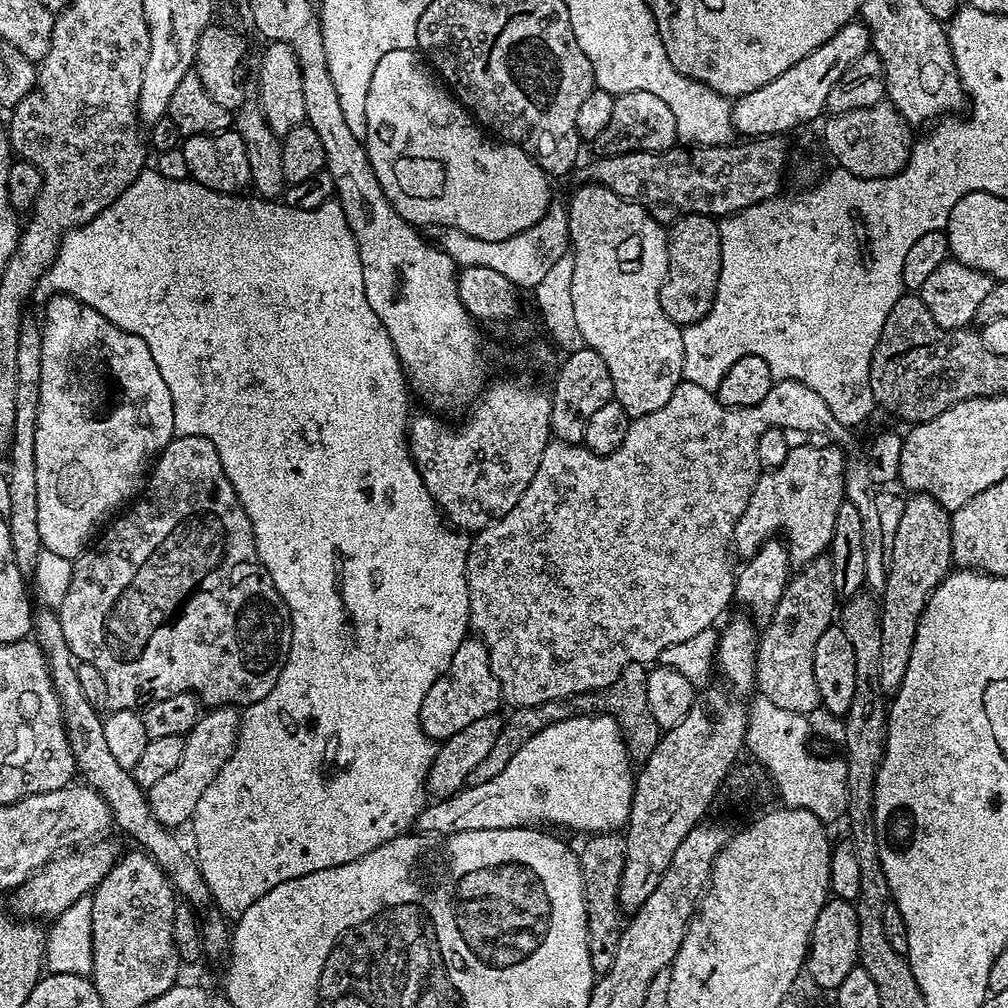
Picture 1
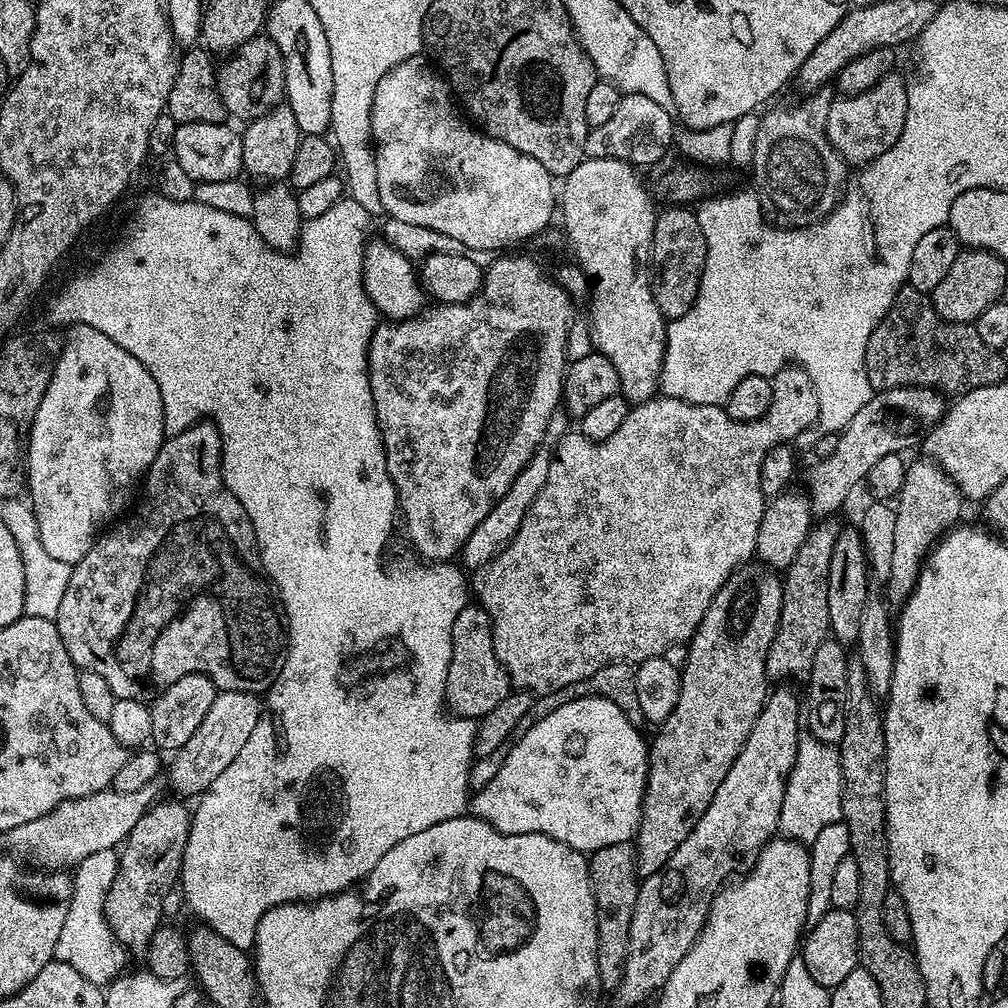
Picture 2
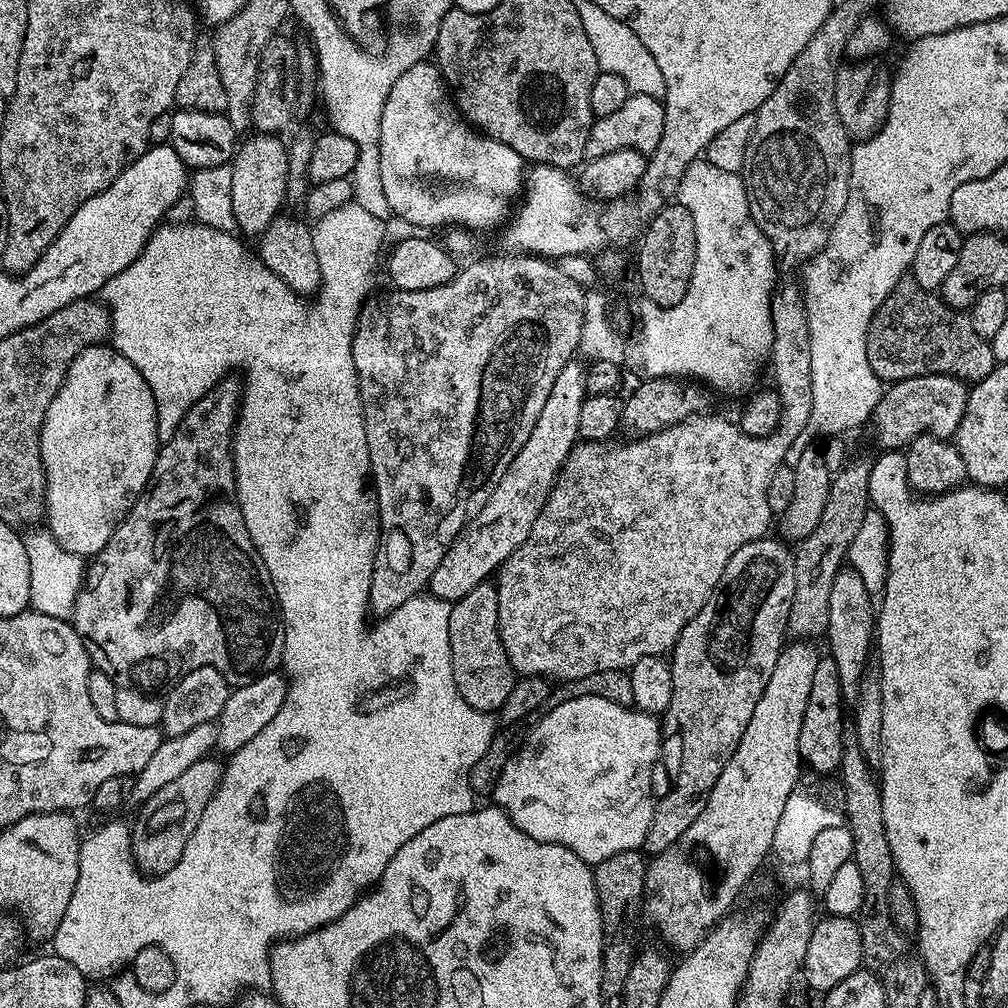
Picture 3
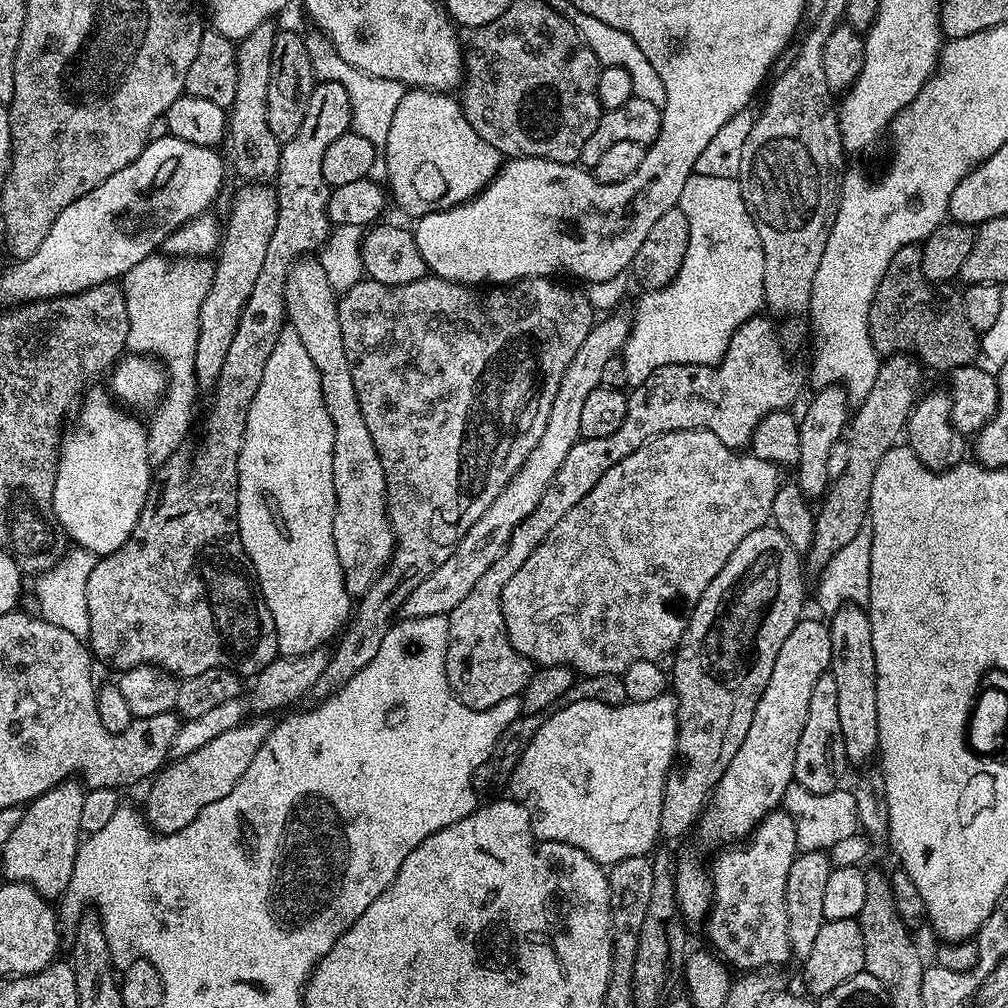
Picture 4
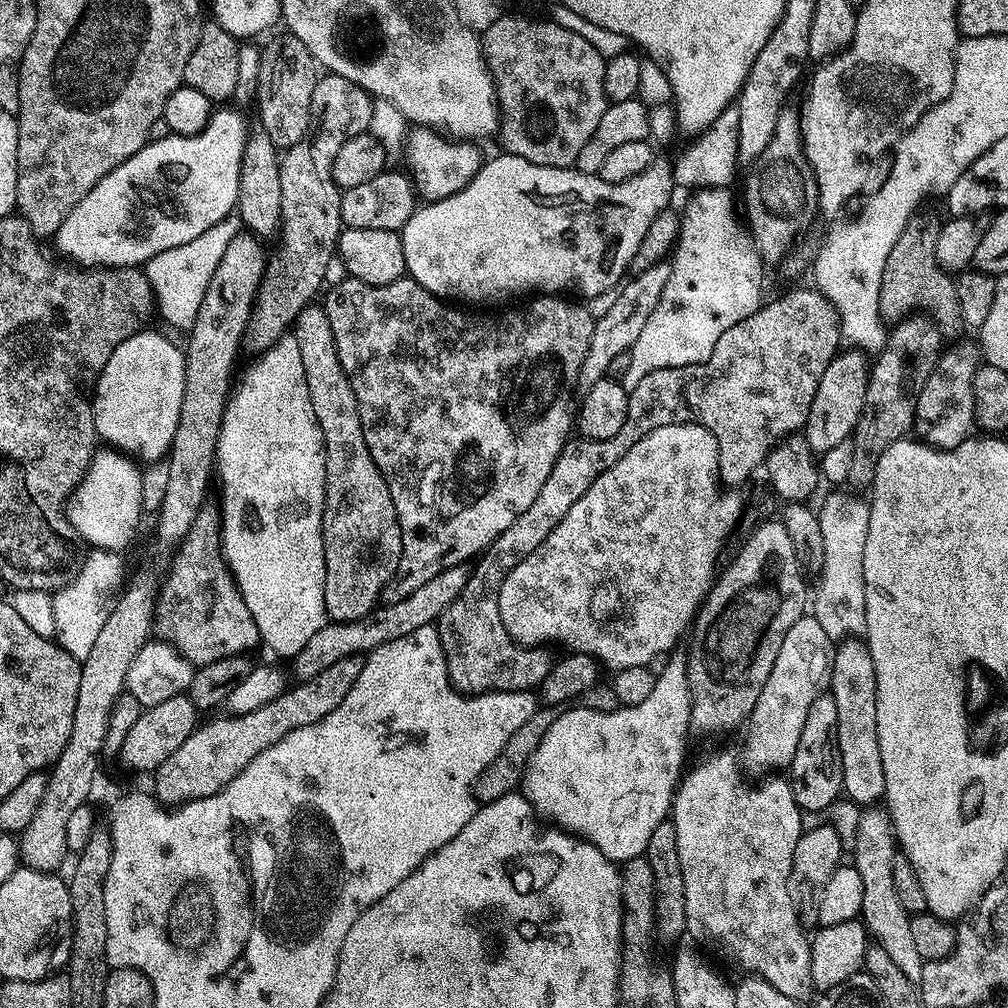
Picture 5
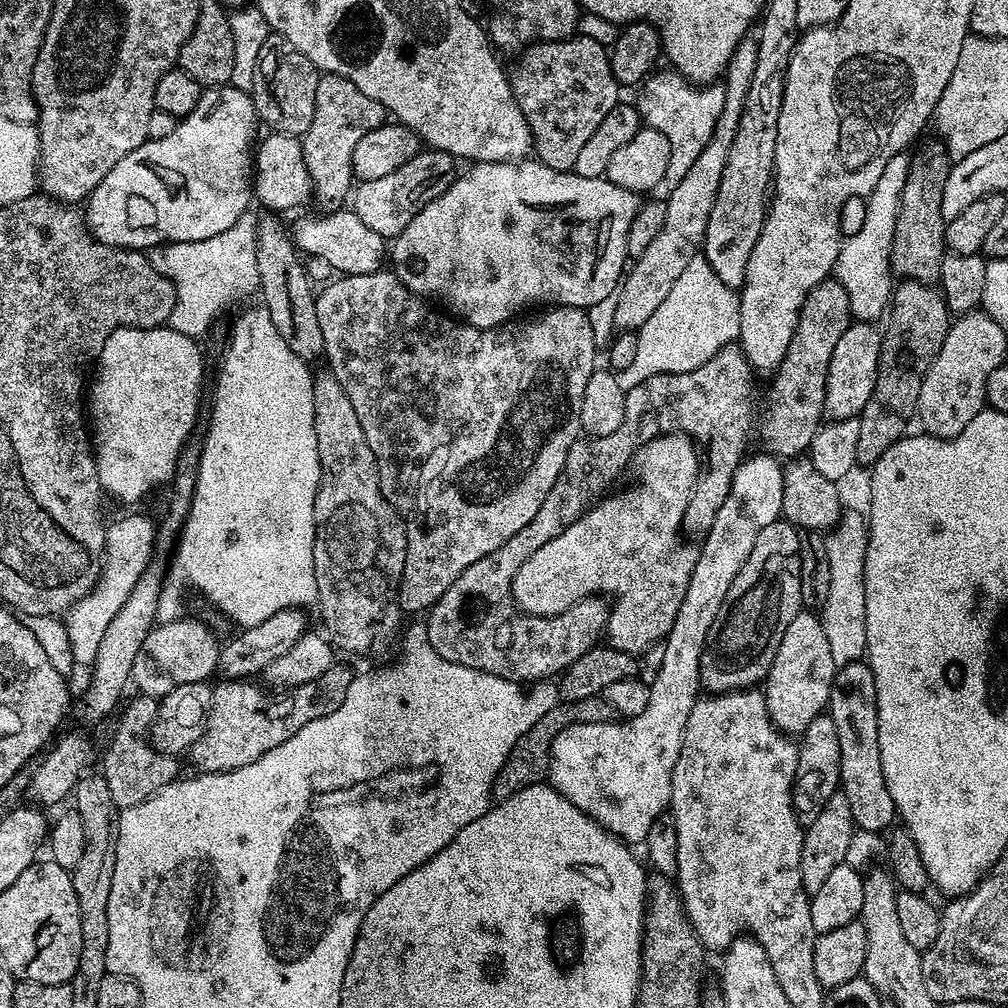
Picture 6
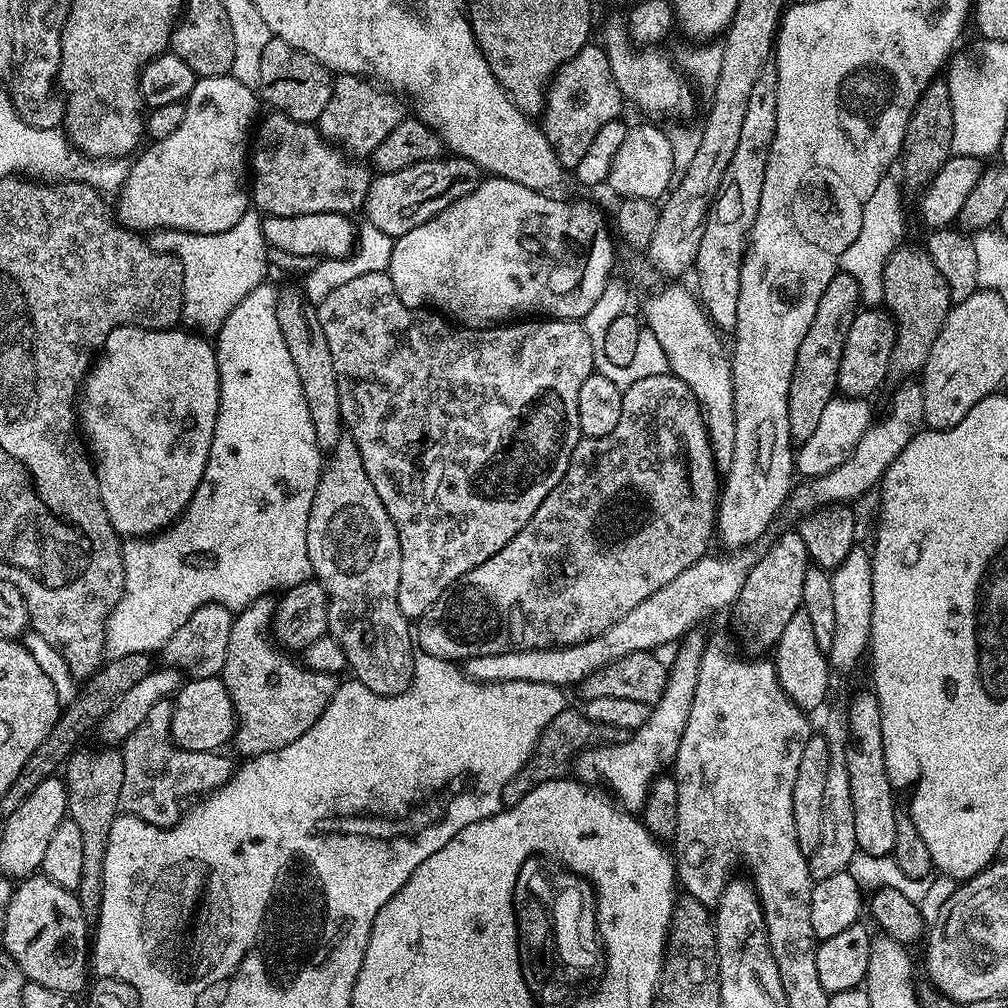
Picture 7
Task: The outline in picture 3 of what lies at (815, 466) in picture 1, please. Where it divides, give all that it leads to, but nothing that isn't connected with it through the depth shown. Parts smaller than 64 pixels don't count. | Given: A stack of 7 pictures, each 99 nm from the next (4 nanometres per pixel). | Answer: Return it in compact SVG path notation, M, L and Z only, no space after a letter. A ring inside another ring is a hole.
M926 374L889 383L880 397L878 406L872 411L870 429L876 435L876 440L884 450L900 450L910 441L919 436L938 436L941 438L955 437L958 426L966 414L969 385L963 380L947 376L946 374Z

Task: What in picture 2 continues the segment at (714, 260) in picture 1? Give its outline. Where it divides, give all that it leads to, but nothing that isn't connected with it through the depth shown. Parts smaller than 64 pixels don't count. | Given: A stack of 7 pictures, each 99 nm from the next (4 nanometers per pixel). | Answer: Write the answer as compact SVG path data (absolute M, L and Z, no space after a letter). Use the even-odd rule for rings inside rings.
M668 207L672 208L661 211L656 217L651 263L654 265L654 291L658 310L669 321L673 321L690 310L698 294L702 270L706 266L706 238L691 207Z

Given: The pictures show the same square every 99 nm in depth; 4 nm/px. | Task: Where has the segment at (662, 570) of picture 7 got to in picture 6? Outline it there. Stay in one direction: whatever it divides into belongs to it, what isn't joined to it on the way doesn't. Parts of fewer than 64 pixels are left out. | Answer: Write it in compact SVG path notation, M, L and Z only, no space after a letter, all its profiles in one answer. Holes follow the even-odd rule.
M731 343L718 350L718 354L714 354L714 358L707 360L701 368L678 374L658 374L627 389L624 393L626 418L622 418L622 426L614 430L614 434L576 440L566 454L566 462L562 466L562 474L558 474L558 482L550 486L546 502L538 506L538 514L534 514L534 518L530 518L530 522L526 522L526 526L522 526L522 530L518 530L514 538L498 546L498 550L486 554L486 558L478 558L474 566L466 566L466 570L462 570L462 574L454 578L452 585L437 598L436 603L427 609L426 631L430 646L434 646L434 650L442 654L442 658L446 658L446 662L482 670L486 674L514 680L524 686L537 680L559 677L571 664L578 662L582 654L597 647L605 635L608 622L609 605L603 599L580 600L570 606L570 610L562 610L562 614L557 616L530 616L521 612L512 598L512 579L518 574L522 562L526 562L526 558L534 554L534 550L546 546L550 538L558 538L558 534L562 534L566 526L570 526L581 514L587 512L593 502L601 499L613 487L611 484L619 478L620 471L627 464L629 467L633 463L642 445L665 434L690 436L697 445L702 446L706 463L686 506L683 531L693 532L696 538L703 537L710 530L710 526L714 526L714 518L718 518L718 510L722 510L722 502L726 502L726 494L730 494L732 475L746 455L744 443L748 440L748 427L752 424L752 384L748 381L748 372L750 373L750 365L744 359L743 348Z

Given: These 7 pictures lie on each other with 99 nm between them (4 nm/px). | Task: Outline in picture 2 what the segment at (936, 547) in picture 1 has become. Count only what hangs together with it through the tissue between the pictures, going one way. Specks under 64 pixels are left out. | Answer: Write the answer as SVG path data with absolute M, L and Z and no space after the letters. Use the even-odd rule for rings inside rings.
M927 458L919 459L905 467L904 482L894 500L894 555L890 558L890 570L886 573L886 596L896 606L903 605L906 597L911 594L934 541L943 537L961 519L959 516L963 514L966 505L966 498L958 486L936 463Z

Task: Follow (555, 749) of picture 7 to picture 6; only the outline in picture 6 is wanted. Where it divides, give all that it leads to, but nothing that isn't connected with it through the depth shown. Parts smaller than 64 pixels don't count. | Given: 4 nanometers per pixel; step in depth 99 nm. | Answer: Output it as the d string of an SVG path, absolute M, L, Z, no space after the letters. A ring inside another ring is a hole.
M600 695L581 700L557 702L554 710L542 714L542 718L538 718L538 722L534 722L534 726L530 726L530 730L526 730L522 738L518 738L514 750L510 750L502 770L498 770L492 783L493 801L499 802L510 798L518 794L518 790L526 790L526 786L534 786L547 777L548 763L552 757L552 743L554 738L558 738L558 734L562 734L562 730L566 730L566 726L582 722L612 722L616 719L615 710L607 705Z

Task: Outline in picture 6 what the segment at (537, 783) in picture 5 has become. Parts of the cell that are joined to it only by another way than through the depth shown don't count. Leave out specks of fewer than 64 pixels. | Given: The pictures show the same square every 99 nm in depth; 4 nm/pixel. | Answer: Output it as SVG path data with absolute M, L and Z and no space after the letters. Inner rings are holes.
M760 450L757 456L745 455L741 460L738 470L732 475L730 494L726 494L726 502L722 502L722 510L718 510L718 518L714 518L714 526L710 526L710 530L702 537L690 586L682 598L682 606L678 610L674 626L663 639L666 656L662 668L650 680L650 706L646 706L642 714L629 716L619 722L571 724L566 726L566 730L562 730L562 734L558 734L558 738L554 738L547 783L570 802L574 802L578 810L594 818L611 836L618 837L629 846L643 845L646 834L650 834L650 822L669 811L672 802L672 775L678 762L678 754L682 750L686 718L690 718L690 710L694 710L702 692L700 663L708 631L710 626L714 626L718 610L722 610L722 602L726 598L726 590L730 590L730 582L738 578L738 570L742 570L746 558L750 558L750 550L754 550L754 541L758 539L758 534L762 534L762 530L766 530L770 522L781 519L783 485L784 470L781 461L767 451Z

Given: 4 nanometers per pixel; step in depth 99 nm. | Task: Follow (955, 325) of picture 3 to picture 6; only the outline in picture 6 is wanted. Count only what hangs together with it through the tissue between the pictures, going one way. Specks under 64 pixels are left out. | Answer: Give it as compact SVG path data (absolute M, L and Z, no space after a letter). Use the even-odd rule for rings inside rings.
M943 143L924 148L909 163L906 182L900 195L892 239L892 271L906 280L936 282L940 279L940 264L946 255L945 220L942 218L942 186L948 177L950 157Z

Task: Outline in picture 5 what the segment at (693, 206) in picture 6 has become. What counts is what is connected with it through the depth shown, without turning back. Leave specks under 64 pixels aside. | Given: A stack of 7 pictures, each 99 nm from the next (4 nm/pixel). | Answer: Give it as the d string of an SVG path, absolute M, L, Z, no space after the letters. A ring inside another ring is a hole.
M661 262L650 266L645 272L635 273L631 277L632 281L629 279L619 285L618 291L611 297L613 298L612 305L601 316L598 316L594 334L590 334L590 346L586 350L580 367L579 383L581 385L587 386L605 379L609 375L610 362L614 362L618 354L631 350L638 334L642 334L642 326L646 326L650 314L654 314L671 273L671 263Z

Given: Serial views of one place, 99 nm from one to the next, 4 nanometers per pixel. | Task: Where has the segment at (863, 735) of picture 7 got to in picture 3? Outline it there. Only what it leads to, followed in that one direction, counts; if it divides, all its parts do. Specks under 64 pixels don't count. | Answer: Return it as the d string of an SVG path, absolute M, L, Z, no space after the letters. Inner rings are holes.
M841 567L840 572L834 578L834 586L830 586L830 614L828 615L828 640L827 655L832 657L834 666L838 666L838 682L845 701L855 701L859 694L860 684L864 680L865 673L869 671L868 655L874 652L874 596L866 584L862 582L860 575L852 568Z

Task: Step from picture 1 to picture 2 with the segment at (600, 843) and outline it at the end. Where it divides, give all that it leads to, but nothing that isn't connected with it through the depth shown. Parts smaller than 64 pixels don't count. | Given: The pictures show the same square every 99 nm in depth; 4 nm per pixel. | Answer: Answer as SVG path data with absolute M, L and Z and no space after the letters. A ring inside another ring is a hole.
M618 842L603 846L591 853L587 861L588 877L596 903L596 929L598 930L598 978L605 993L615 992L622 982L624 963L630 942L630 918L634 918L638 877L636 874L636 845L632 842Z

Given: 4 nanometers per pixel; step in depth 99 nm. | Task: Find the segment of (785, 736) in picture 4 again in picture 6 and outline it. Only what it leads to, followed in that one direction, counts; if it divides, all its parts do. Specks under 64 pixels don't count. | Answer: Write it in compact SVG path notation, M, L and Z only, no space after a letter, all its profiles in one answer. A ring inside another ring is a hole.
M812 610L800 611L794 622L786 626L778 654L774 654L768 678L762 685L770 718L781 732L803 734L806 726L810 726L810 722L827 709L837 667L834 657L830 655L826 630L822 630L819 615Z

